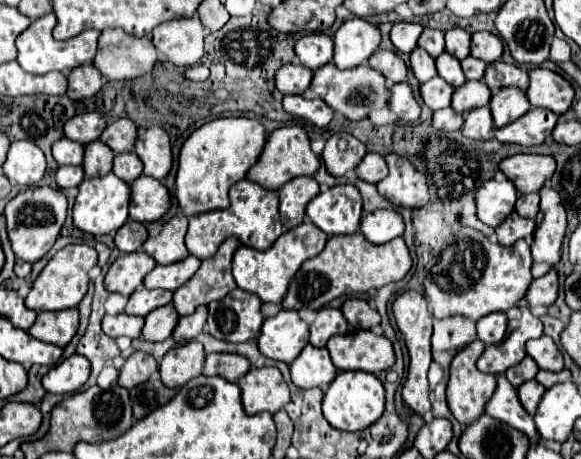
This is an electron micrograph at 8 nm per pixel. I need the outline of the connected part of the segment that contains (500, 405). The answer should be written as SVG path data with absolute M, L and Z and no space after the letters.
M499 375L497 393L491 397L489 405L485 407L485 413L525 433L529 439L541 441L541 437L537 437L537 427L533 423L533 417L521 407L517 399L517 389L505 379L505 375Z

